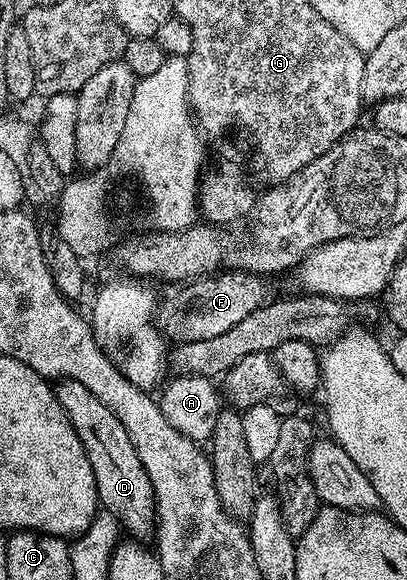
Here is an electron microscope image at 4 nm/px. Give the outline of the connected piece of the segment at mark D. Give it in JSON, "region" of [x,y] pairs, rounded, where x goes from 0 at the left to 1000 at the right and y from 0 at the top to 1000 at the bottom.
{"region":[[[150,652],[130,666],[147,702],[167,716],[187,750],[197,750],[197,764],[206,764],[206,778],[216,784],[216,798],[226,798],[226,819],[236,826],[241,869],[263,878],[292,907],[310,912],[322,928],[342,936],[359,936],[381,924],[388,883],[378,866],[373,833],[354,802],[344,798],[344,784],[334,784],[334,771],[324,771],[324,757],[314,757],[314,743],[305,743],[305,729],[216,674],[216,667],[187,660],[187,653]]]}

